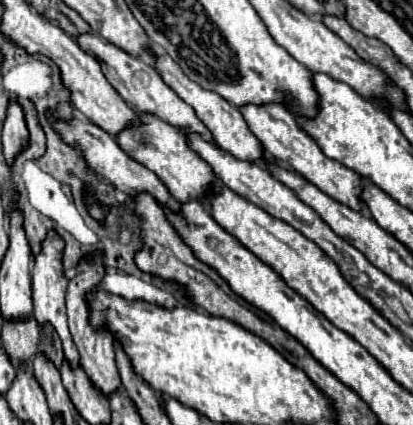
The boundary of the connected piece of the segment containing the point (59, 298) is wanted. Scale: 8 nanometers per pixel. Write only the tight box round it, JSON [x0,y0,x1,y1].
[33,231,79,367]

